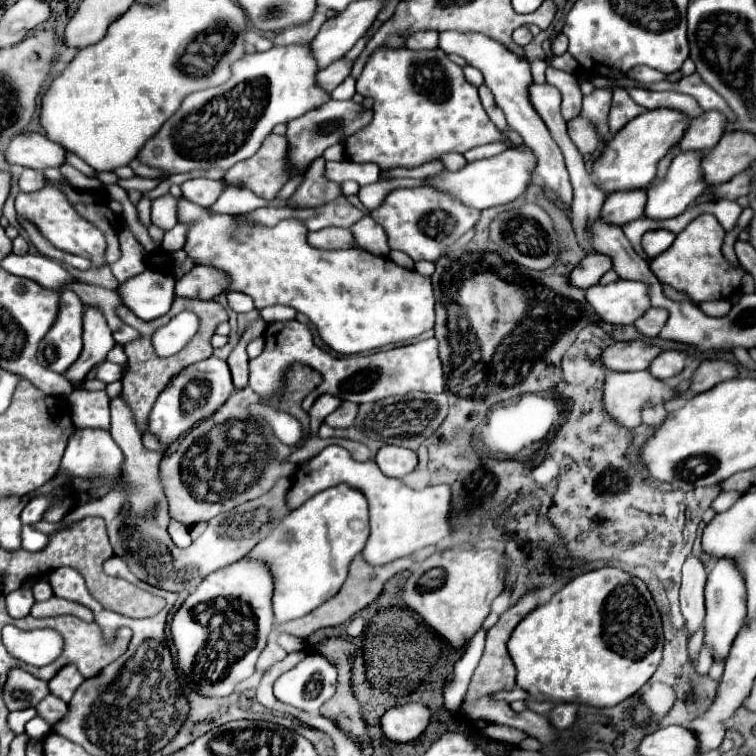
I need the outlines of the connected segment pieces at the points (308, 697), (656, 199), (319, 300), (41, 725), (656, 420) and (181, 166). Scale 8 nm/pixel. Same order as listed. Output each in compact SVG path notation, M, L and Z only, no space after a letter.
M311 653L297 667L283 673L275 683L275 697L297 709L317 713L333 697L337 667L323 655Z
M681 151L681 153L673 159L667 177L665 177L663 181L647 187L647 197L649 197L649 199L647 199L647 207L645 207L645 217L651 217L651 219L677 217L677 215L681 215L691 203L697 201L697 197L709 187L707 181L703 179L701 159L703 159L703 153L699 153L699 151Z
M185 197L177 205L179 223L187 225L185 253L193 257L199 265L213 265L231 275L229 291L241 291L253 297L255 307L263 309L267 305L289 305L305 313L325 345L337 353L355 355L371 349L379 349L389 343L401 343L419 337L423 331L433 329L435 325L435 299L431 289L431 279L419 275L417 271L403 269L395 265L389 257L377 257L363 249L341 249L341 251L323 251L307 245L307 229L297 219L281 221L275 227L259 227L251 223L239 225L235 231L235 219L231 215L213 213L207 207L195 205Z
M39 716L34 717L25 725L25 732L31 739L40 739L48 735L51 729L52 727Z
M655 405L655 407L645 407L643 411L643 423L657 429L659 423L663 423L663 419L667 417L667 411L663 405Z
M309 43L271 47L265 53L247 53L241 61L233 63L233 77L225 85L191 93L183 101L181 109L159 129L159 133L145 143L137 157L149 167L159 167L169 173L187 173L193 169L211 167L221 167L227 171L235 163L253 157L275 125L289 123L307 111L331 101L331 95L319 87L315 79L317 73L317 59L313 57Z

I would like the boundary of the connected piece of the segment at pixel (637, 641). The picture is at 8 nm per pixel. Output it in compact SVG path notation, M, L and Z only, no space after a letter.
M603 567L569 581L553 599L527 615L509 639L509 655L517 667L517 685L539 701L587 703L613 707L637 693L657 671L663 653L659 609L647 585L619 567Z

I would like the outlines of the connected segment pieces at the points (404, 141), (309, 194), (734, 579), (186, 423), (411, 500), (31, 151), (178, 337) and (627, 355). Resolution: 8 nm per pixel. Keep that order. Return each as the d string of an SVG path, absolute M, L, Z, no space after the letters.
M377 49L371 59L367 61L361 77L357 79L357 93L363 97L373 97L373 121L351 135L345 141L345 157L355 163L375 163L383 171L393 167L419 167L427 161L437 159L443 153L465 153L473 147L487 145L487 143L505 143L507 147L515 147L505 131L497 129L491 119L487 117L477 87L471 85L463 69L449 61L449 57L441 49L433 51L411 51L411 49Z
M317 157L305 171L305 181L301 183L301 187L295 191L295 195L291 197L291 207L317 207L323 203L333 201L339 193L341 187L333 181L329 181L325 175L325 159Z
M719 559L715 567L707 575L707 585L705 585L705 607L707 607L707 617L705 617L705 637L703 645L709 647L713 661L727 661L727 655L731 651L731 643L735 641L739 629L743 627L745 613L747 613L747 593L745 593L745 583L741 573L735 569L731 559Z
M211 357L199 363L189 365L183 369L179 375L175 375L167 387L161 391L157 397L149 421L147 421L147 431L153 433L165 447L173 445L183 433L193 429L199 421L211 417L233 393L233 381L231 381L231 371L229 365L223 359Z
M331 445L331 447L323 449L311 461L299 465L297 473L293 475L293 487L287 493L287 505L291 509L297 509L309 497L313 497L319 491L329 489L337 483L347 483L347 485L359 489L369 501L371 535L363 549L363 557L371 565L391 563L399 557L407 557L411 553L415 553L427 545L439 545L453 533L453 527L449 523L451 487L435 485L435 487L425 487L421 491L415 491L399 479L385 477L375 461L365 461L365 463L355 461L339 445Z
M25 131L23 135L17 135L7 145L7 149L3 151L3 157L9 165L41 171L41 169L59 167L61 163L65 163L65 149L41 133Z
M183 311L175 315L165 327L159 327L151 341L158 356L171 356L183 349L187 341L196 334L199 328L199 319L191 311Z
M623 341L609 345L603 351L601 361L609 371L641 371L649 369L661 351L661 347L651 345L649 341Z

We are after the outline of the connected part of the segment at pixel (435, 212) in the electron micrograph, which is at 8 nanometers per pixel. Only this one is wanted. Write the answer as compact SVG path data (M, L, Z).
M415 187L395 189L391 195L387 195L379 209L371 211L371 217L387 231L391 249L407 253L413 261L425 259L435 263L463 233L467 233L479 221L479 211L465 207L463 203L433 191L431 187Z

